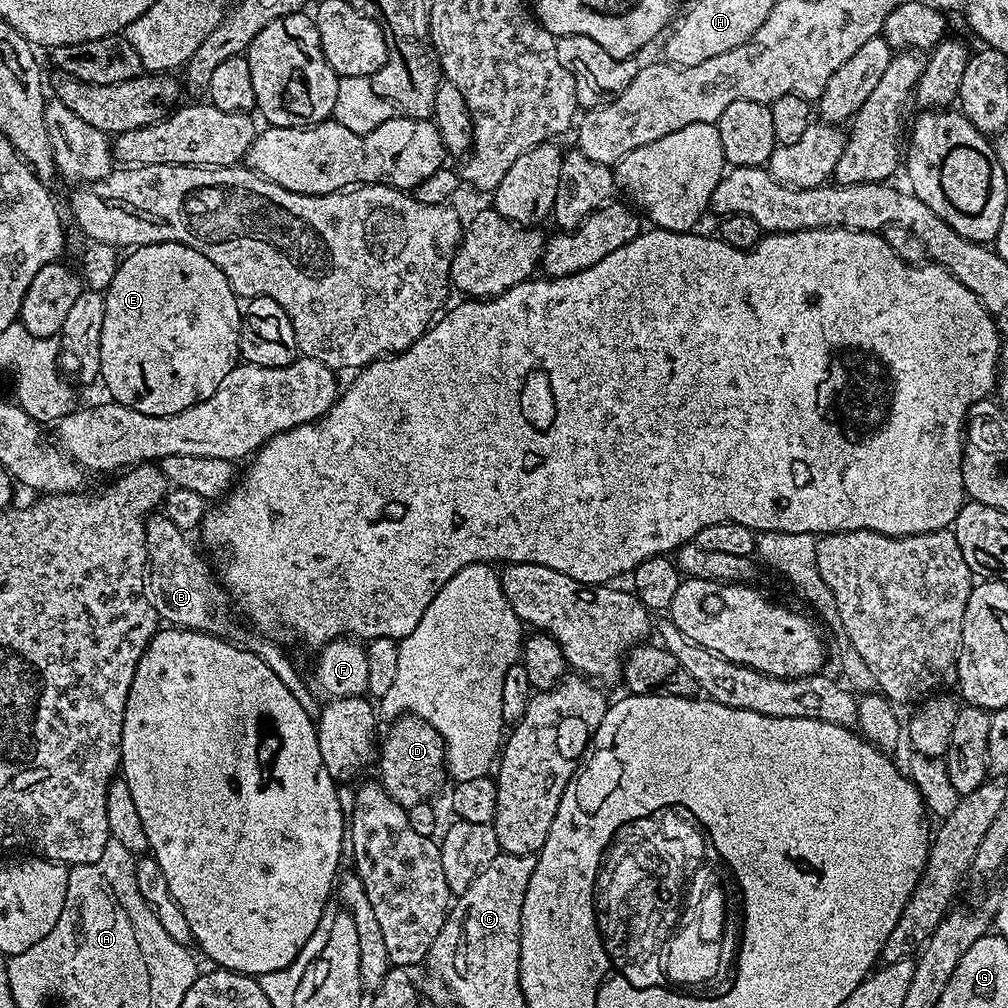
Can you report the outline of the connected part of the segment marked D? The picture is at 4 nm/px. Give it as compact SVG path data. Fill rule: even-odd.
M414 715L400 716L388 730L388 737L385 740L383 737L378 748L379 783L384 785L386 794L390 794L390 798L403 808L423 804L446 781L445 742L438 730Z

